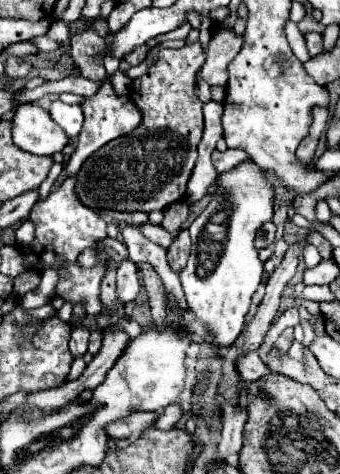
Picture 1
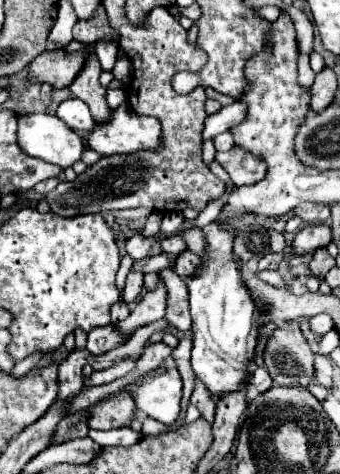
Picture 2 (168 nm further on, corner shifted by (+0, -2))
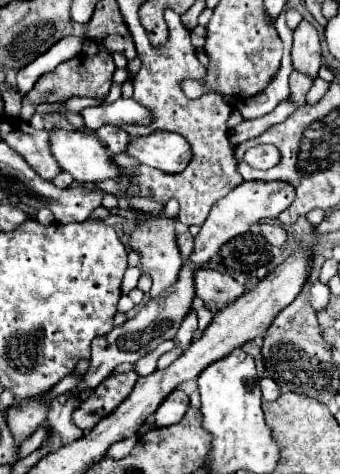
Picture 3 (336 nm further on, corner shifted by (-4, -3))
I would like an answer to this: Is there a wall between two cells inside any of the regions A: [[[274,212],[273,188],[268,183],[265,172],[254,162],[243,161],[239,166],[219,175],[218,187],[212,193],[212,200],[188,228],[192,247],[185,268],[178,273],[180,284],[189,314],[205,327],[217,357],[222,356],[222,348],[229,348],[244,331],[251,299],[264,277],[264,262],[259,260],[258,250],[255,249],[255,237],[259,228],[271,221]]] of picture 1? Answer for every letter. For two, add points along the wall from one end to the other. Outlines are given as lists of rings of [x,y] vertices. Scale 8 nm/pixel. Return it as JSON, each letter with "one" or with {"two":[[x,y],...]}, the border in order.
{"A":"one"}

